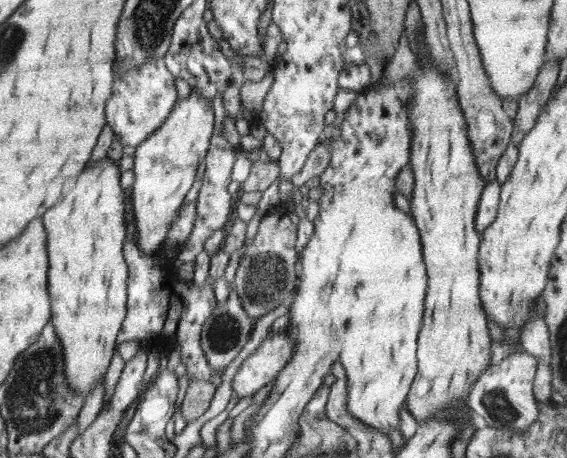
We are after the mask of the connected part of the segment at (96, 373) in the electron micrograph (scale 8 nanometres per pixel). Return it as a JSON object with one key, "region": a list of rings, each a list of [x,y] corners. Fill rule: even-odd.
{"region":[[[104,156],[93,165],[86,165],[55,205],[41,215],[47,233],[51,321],[63,347],[67,384],[85,399],[108,371],[127,308],[129,273],[123,256],[126,241],[126,201],[124,190],[120,186],[120,176],[120,166]]]}

